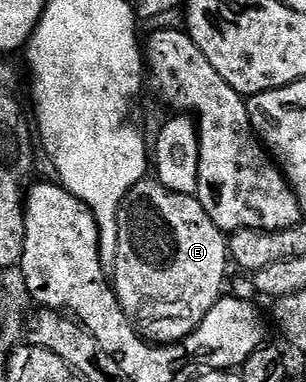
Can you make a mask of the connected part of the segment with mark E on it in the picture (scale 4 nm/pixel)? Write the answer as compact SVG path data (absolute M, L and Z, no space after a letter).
M155 179L139 181L125 195L120 204L116 222L118 223L118 251L116 252L116 268L114 270L114 288L116 298L120 300L120 305L123 307L125 315L131 319L132 326L138 330L140 336L153 343L175 343L177 341L183 341L185 337L190 336L196 330L198 323L202 323L206 311L210 311L210 307L214 307L214 303L220 300L222 294L225 292L224 272L230 269L228 243L225 234L210 219L210 215L206 215L202 203L195 196L170 191Z

